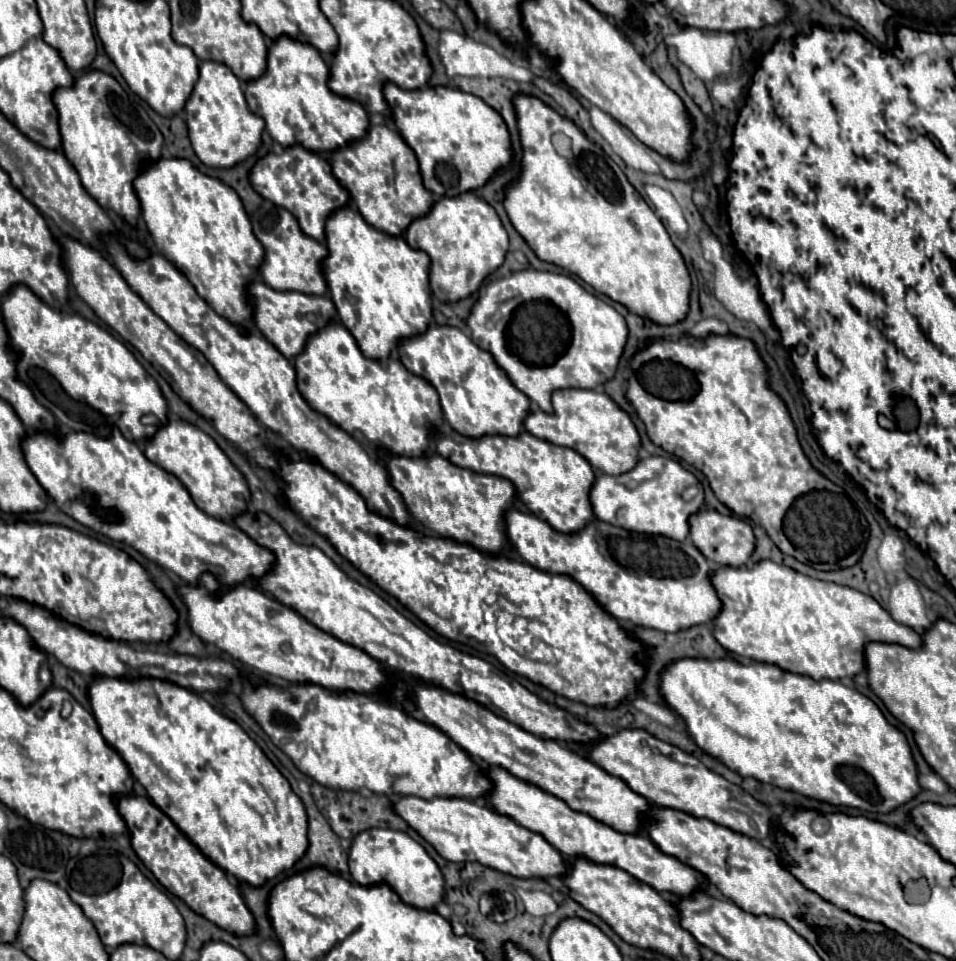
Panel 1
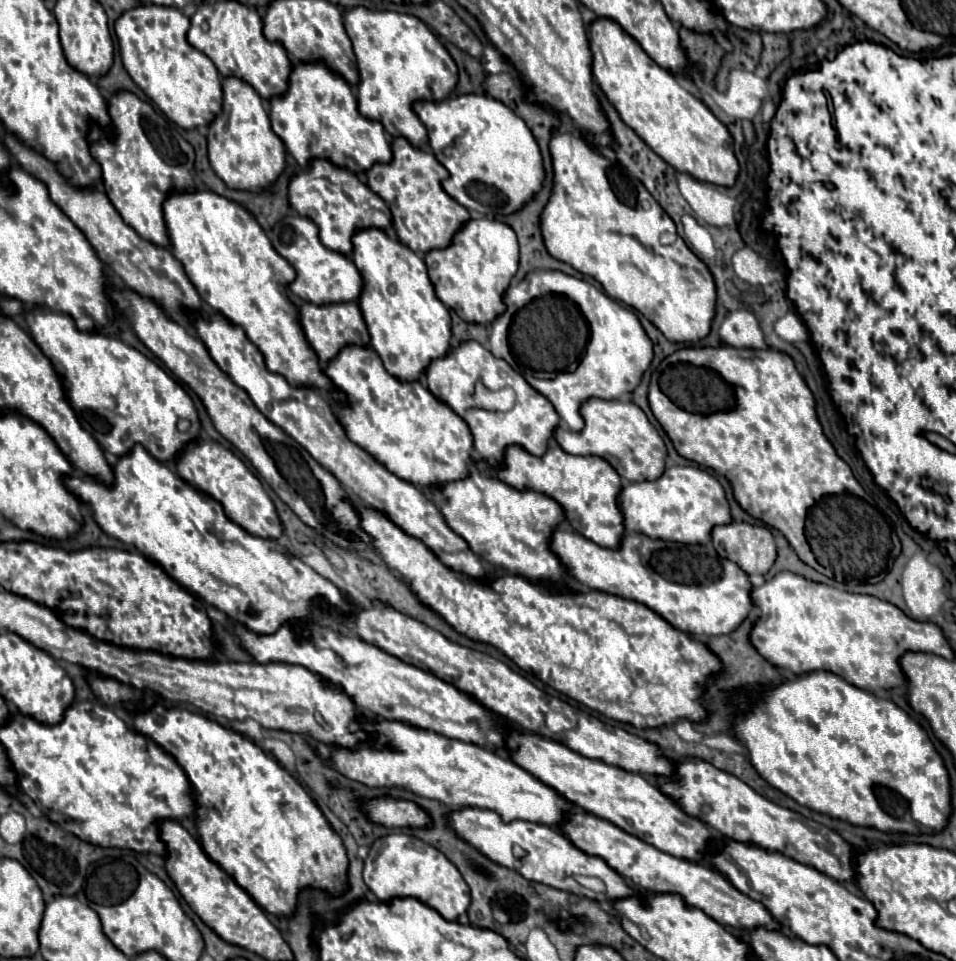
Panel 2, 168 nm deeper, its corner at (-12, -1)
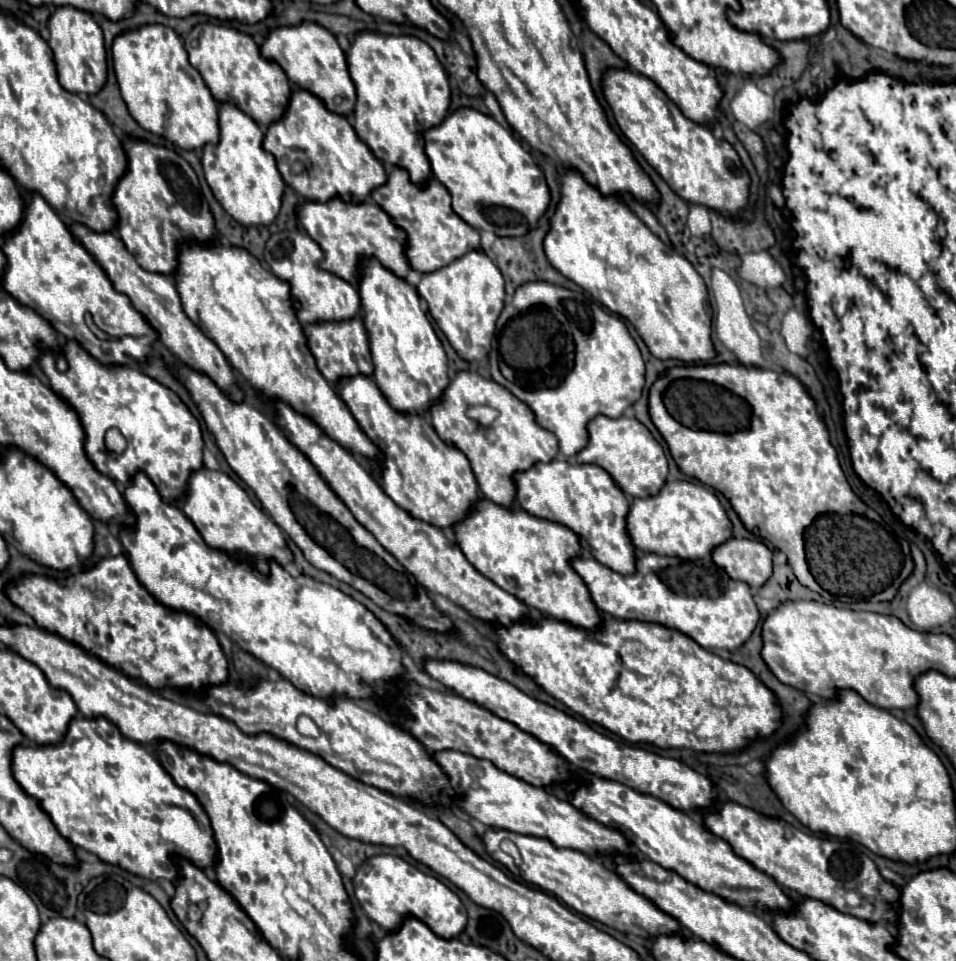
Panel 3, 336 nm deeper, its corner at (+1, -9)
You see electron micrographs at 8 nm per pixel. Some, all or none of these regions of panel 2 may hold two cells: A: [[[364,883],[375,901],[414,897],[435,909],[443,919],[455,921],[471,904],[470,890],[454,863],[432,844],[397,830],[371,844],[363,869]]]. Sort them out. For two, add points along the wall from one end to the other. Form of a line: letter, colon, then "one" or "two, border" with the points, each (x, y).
A: one

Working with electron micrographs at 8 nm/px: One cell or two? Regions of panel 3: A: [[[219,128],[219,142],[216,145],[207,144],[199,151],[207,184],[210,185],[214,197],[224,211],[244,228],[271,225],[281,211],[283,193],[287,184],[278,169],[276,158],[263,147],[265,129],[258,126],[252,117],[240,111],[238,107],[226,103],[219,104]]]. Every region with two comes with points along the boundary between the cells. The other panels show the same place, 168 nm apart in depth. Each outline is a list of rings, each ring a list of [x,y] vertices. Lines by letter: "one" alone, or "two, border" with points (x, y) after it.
A: one

